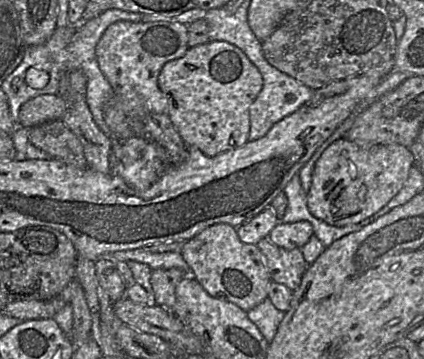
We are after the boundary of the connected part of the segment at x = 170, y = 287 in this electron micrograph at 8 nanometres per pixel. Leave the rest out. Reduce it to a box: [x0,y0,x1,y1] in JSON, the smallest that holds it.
[150,268,185,309]

